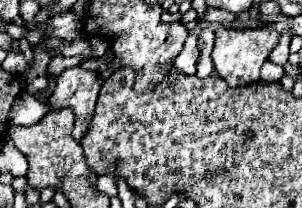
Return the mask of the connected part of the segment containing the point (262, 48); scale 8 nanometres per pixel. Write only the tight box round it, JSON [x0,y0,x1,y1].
[212,26,280,86]

